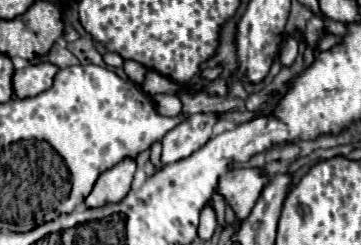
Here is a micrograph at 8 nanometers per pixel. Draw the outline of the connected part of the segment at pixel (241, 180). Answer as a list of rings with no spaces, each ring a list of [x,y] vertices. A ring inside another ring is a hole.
[[[232,168],[218,180],[218,194],[224,196],[234,216],[244,222],[266,182],[268,178],[258,168]]]

